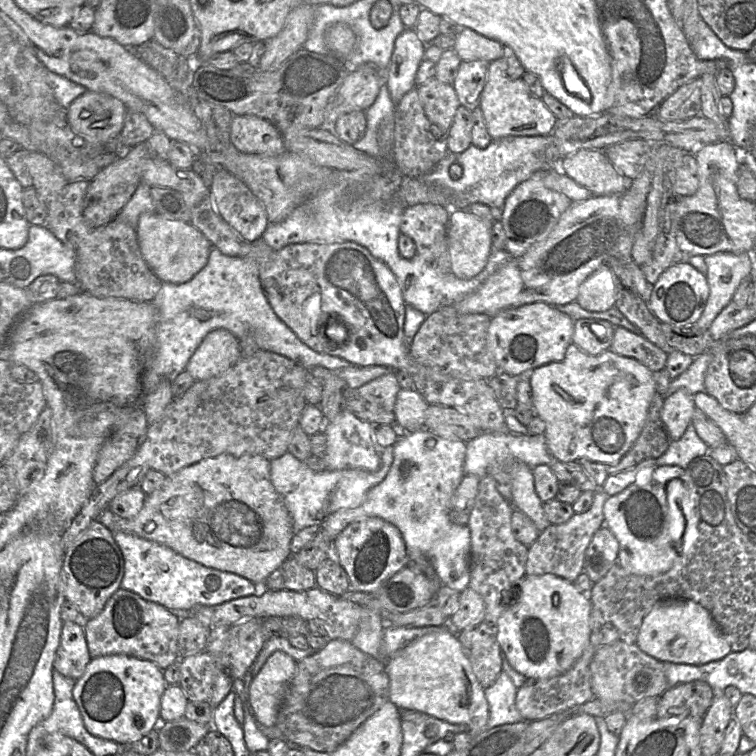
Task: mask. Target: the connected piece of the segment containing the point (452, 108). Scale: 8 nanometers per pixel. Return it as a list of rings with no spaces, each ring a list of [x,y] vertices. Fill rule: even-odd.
[[[435,77],[416,87],[427,119],[442,131],[447,132],[460,105],[452,85]]]

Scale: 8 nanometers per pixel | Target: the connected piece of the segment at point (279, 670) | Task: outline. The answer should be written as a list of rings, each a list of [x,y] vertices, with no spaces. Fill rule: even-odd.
[[[283,651],[271,654],[252,679],[248,705],[255,721],[263,726],[276,725],[278,712],[297,662]]]

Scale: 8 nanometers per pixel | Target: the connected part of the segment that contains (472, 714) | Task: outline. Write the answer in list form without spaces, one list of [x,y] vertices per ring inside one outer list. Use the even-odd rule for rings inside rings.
[[[444,625],[441,631],[426,634],[408,643],[386,662],[386,672],[390,680],[389,700],[400,711],[419,711],[451,724],[466,725],[472,737],[487,730],[489,706],[484,688],[475,677],[457,634],[450,626]]]

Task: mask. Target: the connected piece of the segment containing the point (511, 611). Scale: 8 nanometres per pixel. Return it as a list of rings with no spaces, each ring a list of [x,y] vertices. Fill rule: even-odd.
[[[553,574],[544,575],[524,575],[524,577],[511,589],[508,589],[504,593],[504,597],[509,597],[509,603],[505,604],[505,609],[501,613],[497,622],[496,639],[501,648],[502,653],[505,655],[510,666],[525,676],[526,678],[547,679],[560,675],[567,671],[575,661],[581,656],[584,649],[590,644],[590,613],[592,604],[588,597],[588,594],[580,592],[574,583],[569,582],[563,578],[560,578]]]

